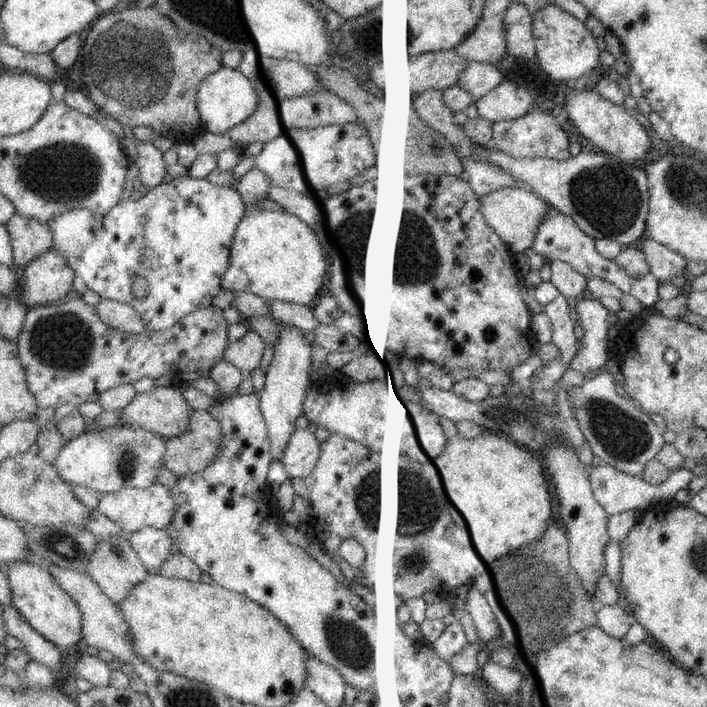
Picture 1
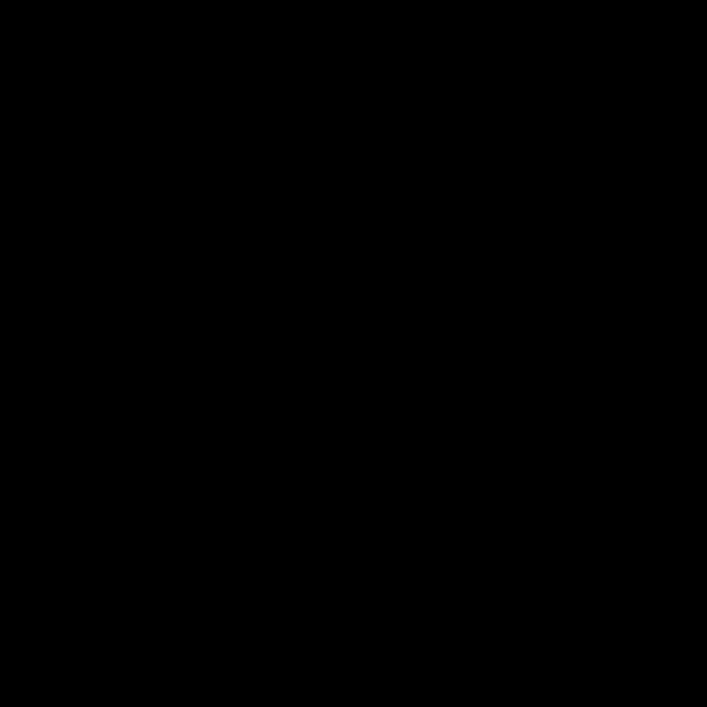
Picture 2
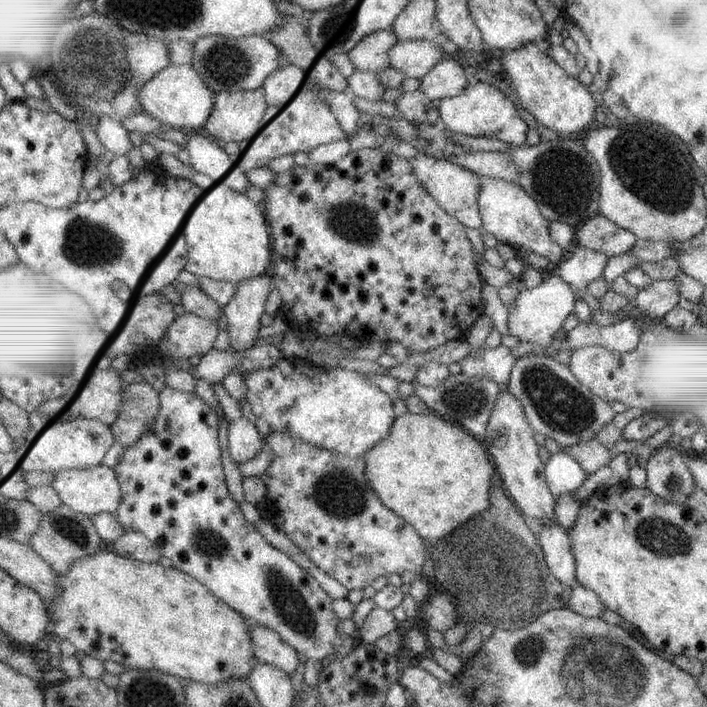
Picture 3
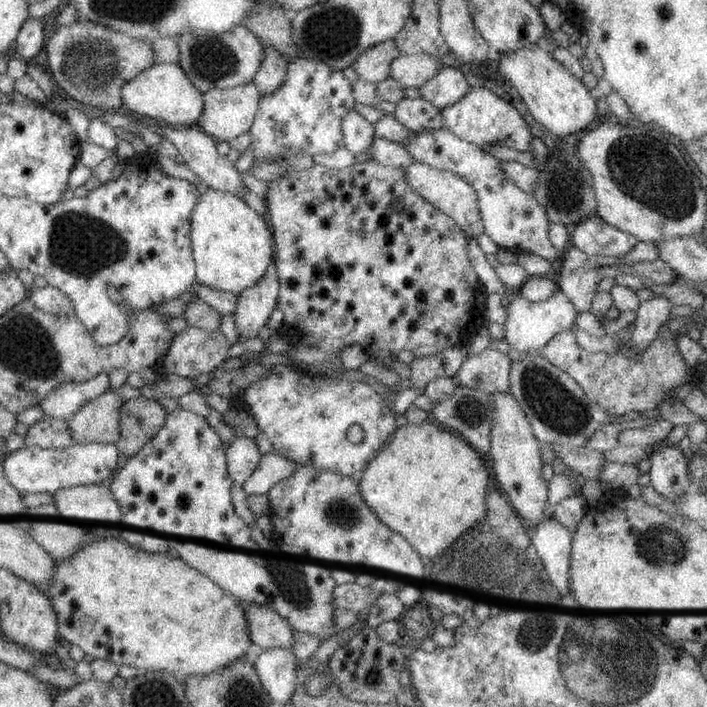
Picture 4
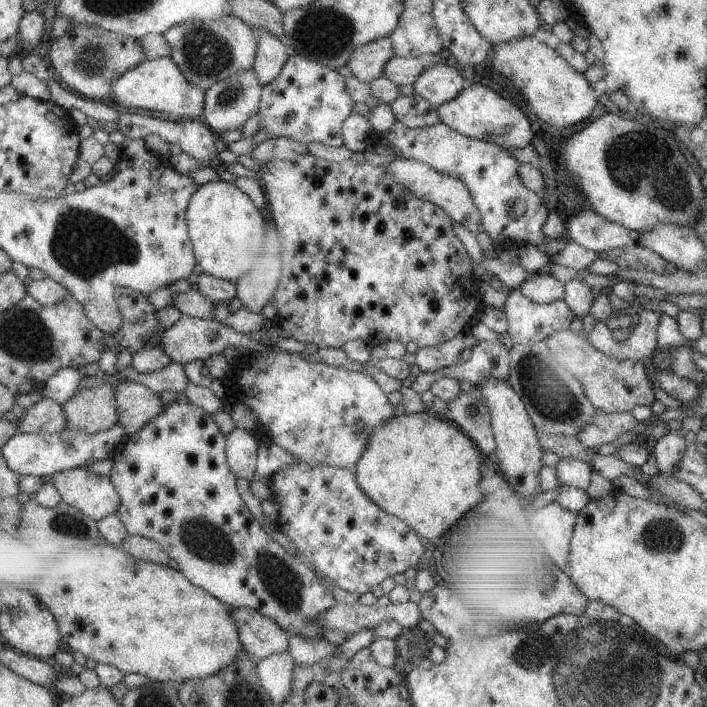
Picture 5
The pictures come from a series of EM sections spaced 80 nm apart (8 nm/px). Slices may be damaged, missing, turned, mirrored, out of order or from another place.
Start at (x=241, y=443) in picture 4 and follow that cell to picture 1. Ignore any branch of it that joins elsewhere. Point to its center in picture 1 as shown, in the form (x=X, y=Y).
(x=303, y=455)

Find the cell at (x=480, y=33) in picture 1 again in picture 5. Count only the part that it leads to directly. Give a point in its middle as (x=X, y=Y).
(x=417, y=34)

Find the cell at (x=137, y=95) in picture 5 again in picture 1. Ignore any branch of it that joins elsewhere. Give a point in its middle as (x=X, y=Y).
(x=227, y=99)

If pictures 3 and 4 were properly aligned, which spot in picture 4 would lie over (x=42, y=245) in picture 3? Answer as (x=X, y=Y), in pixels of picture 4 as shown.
(x=31, y=243)

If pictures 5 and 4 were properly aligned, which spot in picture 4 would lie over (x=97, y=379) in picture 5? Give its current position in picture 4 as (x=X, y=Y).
(x=95, y=392)

